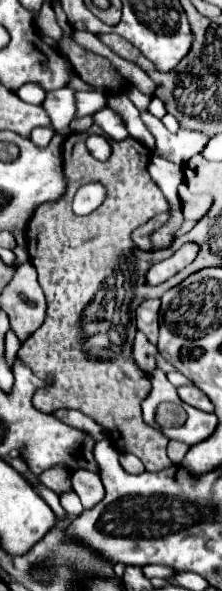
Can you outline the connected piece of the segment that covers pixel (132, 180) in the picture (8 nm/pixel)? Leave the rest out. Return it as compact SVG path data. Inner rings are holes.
M86 131L70 133L64 139L64 145L62 145L64 173L68 177L66 193L58 201L48 201L48 203L38 205L38 209L34 211L34 221L30 219L28 231L26 231L26 235L28 235L26 249L28 249L32 265L38 271L38 281L40 281L40 287L48 301L48 317L46 317L44 325L22 343L18 355L22 357L22 361L26 361L26 365L34 371L36 377L40 377L40 379L46 379L48 375L54 377L52 387L36 389L34 399L32 399L36 409L40 409L44 413L52 413L54 409L60 409L60 407L78 409L84 415L92 417L96 423L100 423L106 431L116 435L116 437L110 437L114 447L118 447L122 453L136 455L144 463L146 471L160 471L160 469L170 467L172 461L166 455L168 439L164 437L164 433L160 429L146 425L142 419L140 403L150 393L150 377L146 373L142 373L134 365L134 359L132 359L132 343L134 343L134 333L136 333L136 321L134 321L136 307L132 307L132 305L138 305L144 299L160 299L170 287L182 283L188 275L192 275L198 265L190 265L186 269L186 273L178 273L162 285L150 287L146 283L144 277L146 277L146 271L150 269L150 265L166 259L168 255L164 255L166 251L146 253L142 249L132 249L130 231L144 225L150 217L167 212L169 205L162 195L162 191L158 189L158 185L148 175L147 166L151 160L152 151L146 149L144 145L140 147L140 143L134 141L132 137L122 139L122 141L110 141L110 145L112 145L110 159L100 163L86 149ZM88 181L100 181L108 189L108 195L106 195L104 205L98 207L94 213L90 213L86 217L78 217L72 213L72 195L76 193L76 189L80 185L84 185ZM84 233L94 233L94 235L84 239Z

